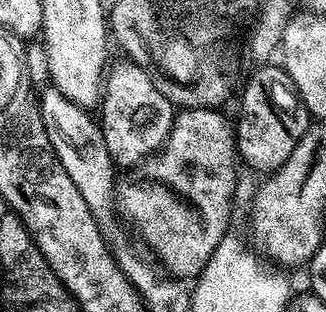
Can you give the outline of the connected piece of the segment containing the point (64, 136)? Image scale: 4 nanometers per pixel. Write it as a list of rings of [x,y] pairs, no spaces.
[[[52,86],[43,91],[45,92],[43,98],[40,97],[39,107],[48,140],[68,177],[75,182],[80,194],[83,195],[84,201],[90,208],[99,210],[99,207],[110,200],[112,192],[113,195],[115,192],[114,165],[107,150],[106,140],[97,136],[93,116],[86,109],[78,107]]]

